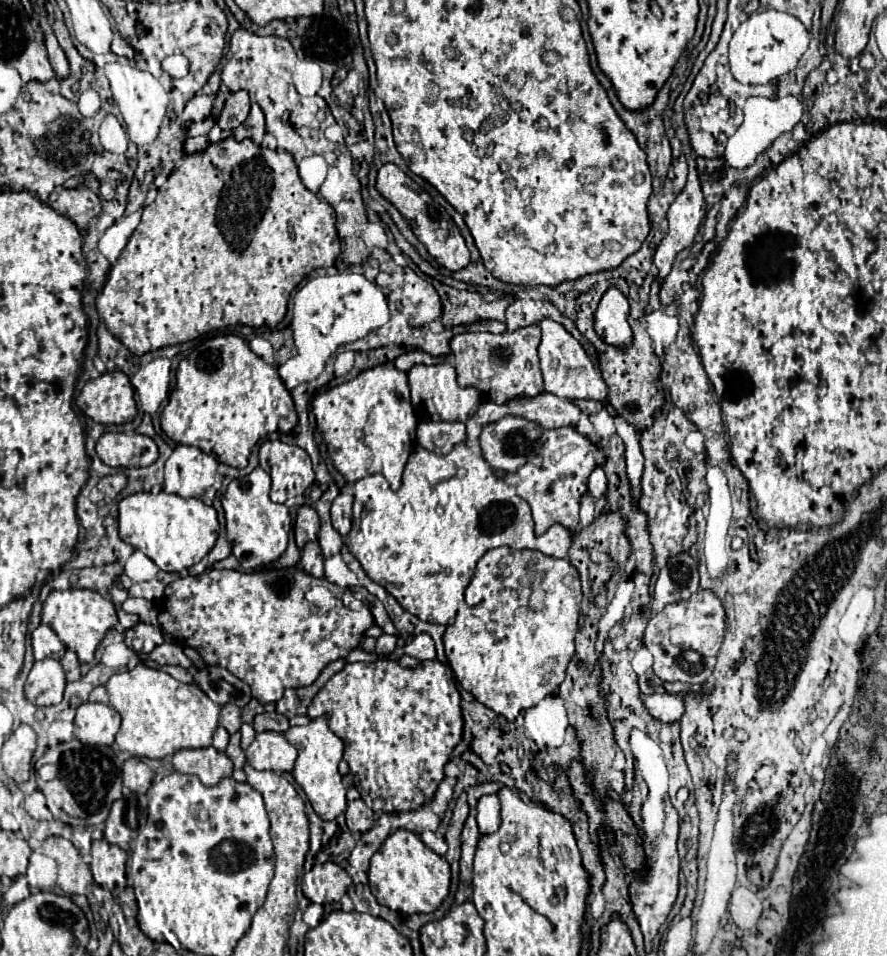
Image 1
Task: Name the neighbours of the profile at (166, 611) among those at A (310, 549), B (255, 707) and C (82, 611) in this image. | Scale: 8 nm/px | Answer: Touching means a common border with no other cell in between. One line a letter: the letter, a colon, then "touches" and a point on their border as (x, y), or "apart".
A: touches (308, 573)
B: touches (258, 700)
C: apart

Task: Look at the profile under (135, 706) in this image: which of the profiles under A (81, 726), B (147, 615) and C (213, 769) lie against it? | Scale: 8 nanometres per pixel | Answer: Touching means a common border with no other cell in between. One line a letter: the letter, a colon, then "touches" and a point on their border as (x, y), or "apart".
A: touches (120, 719)
B: apart
C: touches (190, 748)

